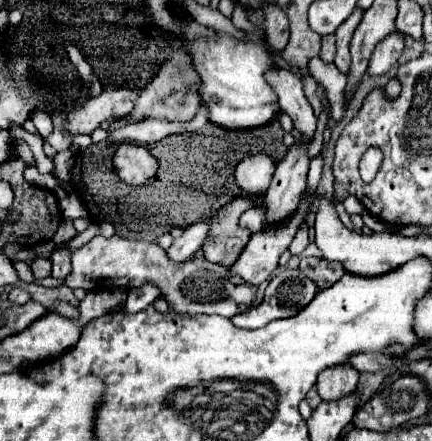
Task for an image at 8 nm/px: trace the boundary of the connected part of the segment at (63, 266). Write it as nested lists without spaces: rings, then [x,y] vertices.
[[[60,244],[56,250],[54,250],[54,254],[52,254],[52,258],[50,258],[50,262],[52,262],[52,278],[66,278],[68,274],[70,274],[70,270],[72,270],[72,264],[70,264],[70,256],[72,256],[72,252],[68,250],[68,244]]]

